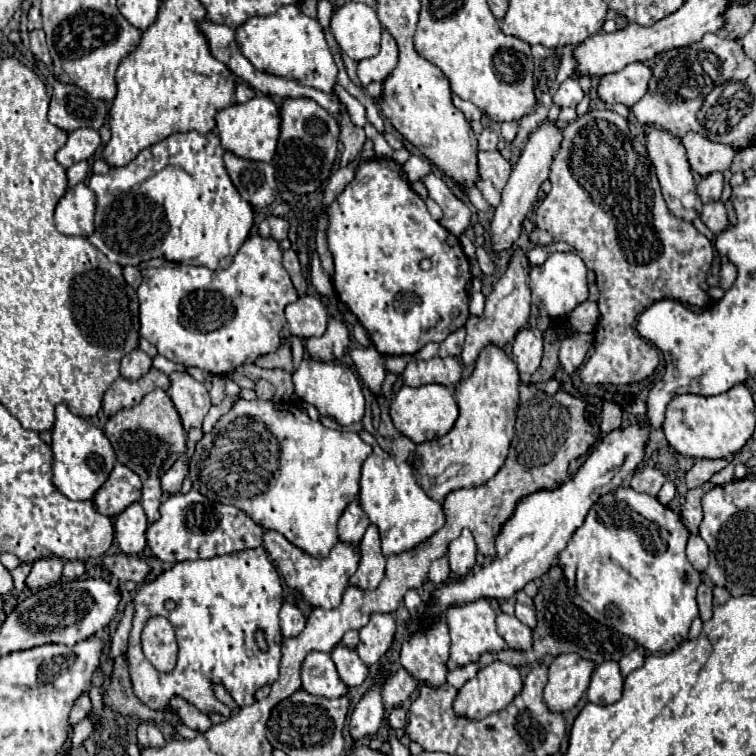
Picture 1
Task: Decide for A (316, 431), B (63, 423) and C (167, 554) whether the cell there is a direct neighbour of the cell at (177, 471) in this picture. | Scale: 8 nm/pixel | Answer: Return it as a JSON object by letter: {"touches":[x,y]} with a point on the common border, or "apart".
{"A":{"touches":[187,467]},"B":"apart","C":{"touches":[172,494]}}

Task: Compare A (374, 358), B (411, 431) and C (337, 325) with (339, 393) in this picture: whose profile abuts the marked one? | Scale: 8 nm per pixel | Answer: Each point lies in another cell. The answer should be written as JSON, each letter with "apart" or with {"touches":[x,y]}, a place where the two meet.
{"A":{"touches":[358,377]},"B":"apart","C":{"touches":[321,360]}}

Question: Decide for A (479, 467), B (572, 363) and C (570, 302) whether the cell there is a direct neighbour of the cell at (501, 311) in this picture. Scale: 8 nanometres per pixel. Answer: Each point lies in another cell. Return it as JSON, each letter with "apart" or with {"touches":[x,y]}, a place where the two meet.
{"A":{"touches":[485,348]},"B":"apart","C":{"touches":[528,283]}}

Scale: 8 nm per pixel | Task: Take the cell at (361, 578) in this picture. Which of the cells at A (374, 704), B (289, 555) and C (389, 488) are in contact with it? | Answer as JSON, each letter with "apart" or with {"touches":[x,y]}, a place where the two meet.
{"A":"apart","B":{"touches":[357,565]},"C":{"touches":[379,540]}}

